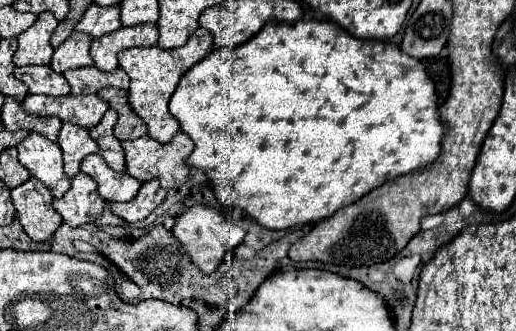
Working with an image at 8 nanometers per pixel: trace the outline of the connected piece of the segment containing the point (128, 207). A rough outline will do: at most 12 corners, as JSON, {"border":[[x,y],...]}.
{"border":[[159,180],[141,184],[127,204],[109,204],[125,222],[139,222],[167,196]]}

